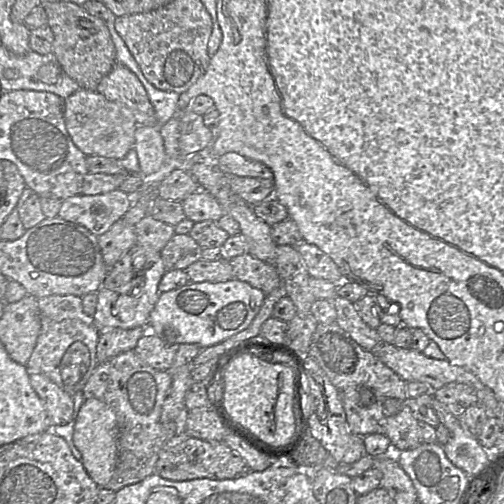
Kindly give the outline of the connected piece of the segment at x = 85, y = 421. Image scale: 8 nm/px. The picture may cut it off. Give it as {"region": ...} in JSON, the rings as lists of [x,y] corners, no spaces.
{"region":[[[86,399],[75,420],[73,443],[81,454],[80,461],[86,472],[99,487],[106,487],[115,471],[117,437],[118,422],[115,412],[98,399]]]}

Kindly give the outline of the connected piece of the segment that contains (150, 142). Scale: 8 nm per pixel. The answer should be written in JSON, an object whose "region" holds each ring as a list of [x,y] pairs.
{"region":[[[137,126],[134,148],[138,156],[140,173],[145,177],[157,172],[165,161],[164,140],[159,126]]]}

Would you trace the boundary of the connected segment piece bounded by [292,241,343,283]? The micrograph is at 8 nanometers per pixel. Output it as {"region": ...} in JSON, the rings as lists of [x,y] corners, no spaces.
{"region":[[[304,241],[292,246],[296,247],[301,255],[311,277],[322,278],[333,283],[340,283],[343,281],[343,275],[338,266],[317,246]]]}

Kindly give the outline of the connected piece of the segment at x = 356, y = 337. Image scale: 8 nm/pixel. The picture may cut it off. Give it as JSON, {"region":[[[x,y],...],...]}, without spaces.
{"region":[[[336,295],[332,303],[337,312],[336,323],[362,348],[373,351],[377,345],[383,343],[376,329],[362,320],[352,302]]]}

